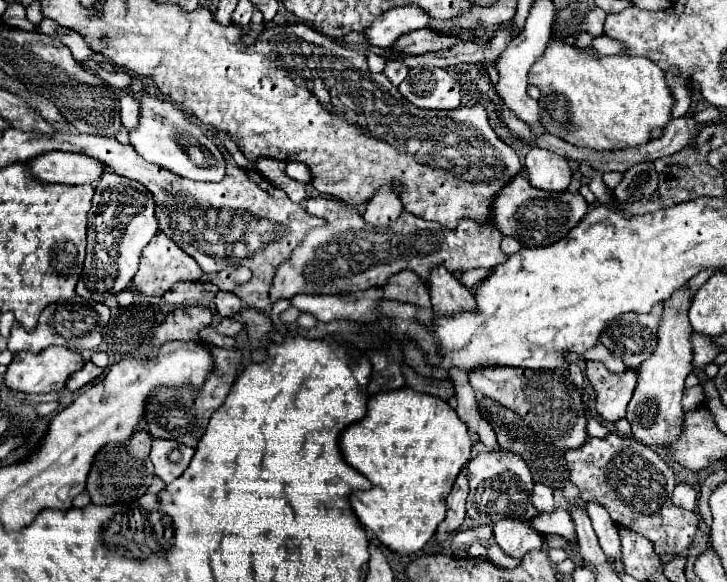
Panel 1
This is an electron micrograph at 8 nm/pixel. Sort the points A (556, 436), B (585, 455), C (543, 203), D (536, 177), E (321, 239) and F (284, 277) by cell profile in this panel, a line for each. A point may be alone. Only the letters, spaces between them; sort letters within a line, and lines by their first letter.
A
B
C
D
E F

